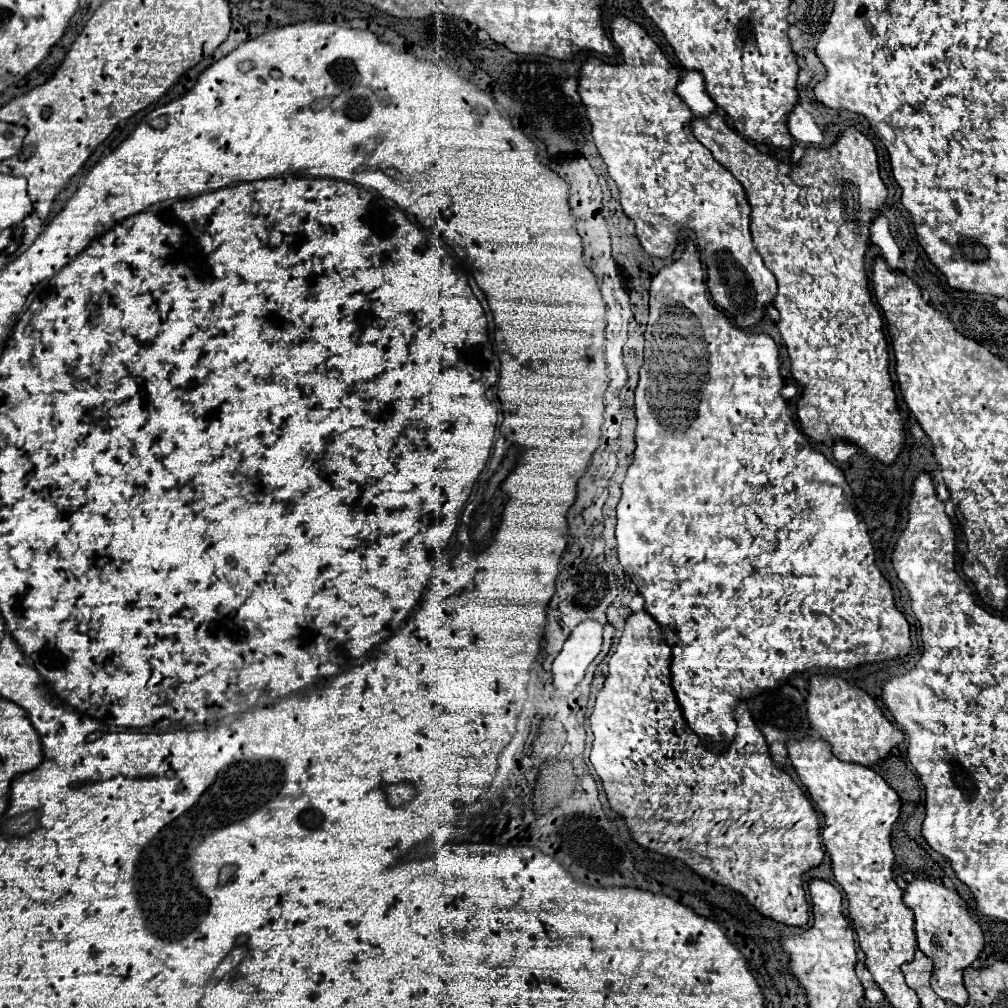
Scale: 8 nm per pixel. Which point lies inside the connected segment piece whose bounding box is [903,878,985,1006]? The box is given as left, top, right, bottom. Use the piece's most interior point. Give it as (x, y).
(947, 934)

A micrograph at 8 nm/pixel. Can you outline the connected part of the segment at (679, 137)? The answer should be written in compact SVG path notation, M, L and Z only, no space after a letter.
M617 16L611 22L613 42L619 48L621 64L607 64L599 58L589 58L581 68L579 96L587 108L587 118L593 124L593 138L603 156L609 176L619 188L619 200L623 212L635 224L635 234L645 252L651 256L671 256L679 244L679 232L689 228L695 234L697 248L709 276L709 292L715 304L729 314L739 328L753 328L763 320L767 304L777 294L777 280L765 268L759 252L753 246L749 232L751 206L739 180L731 176L713 154L693 136L693 114L677 94L679 72L665 58L661 48L649 38L649 34L625 16Z

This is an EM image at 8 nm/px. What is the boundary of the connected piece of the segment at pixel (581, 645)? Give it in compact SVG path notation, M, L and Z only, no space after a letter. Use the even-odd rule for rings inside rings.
M583 620L573 628L563 644L563 650L553 660L553 684L559 696L567 696L583 680L587 666L601 652L603 624L597 620Z

